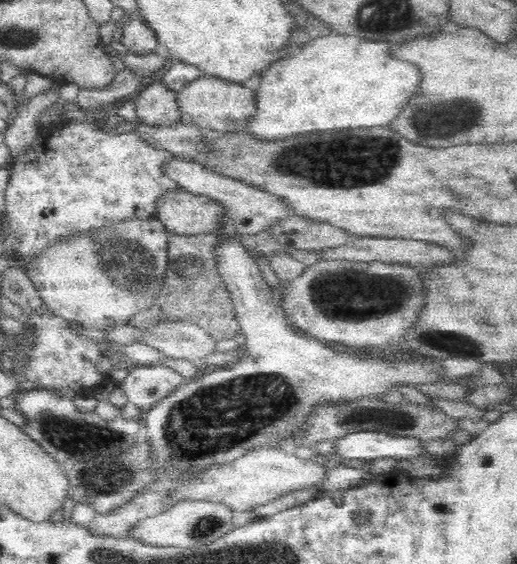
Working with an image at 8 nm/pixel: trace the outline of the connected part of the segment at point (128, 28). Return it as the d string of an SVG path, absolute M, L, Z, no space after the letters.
M128 17L123 23L123 37L120 48L123 51L132 52L134 54L154 54L156 47L159 45L157 36L139 17Z

